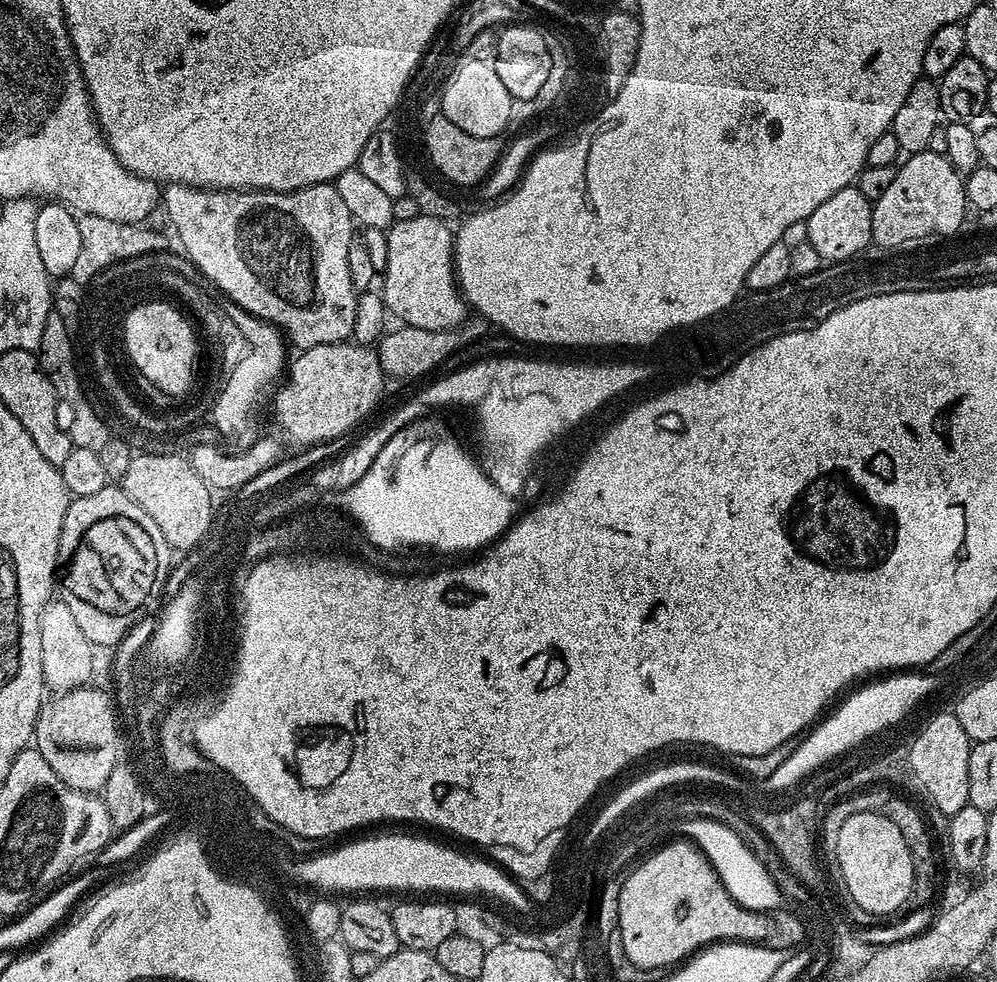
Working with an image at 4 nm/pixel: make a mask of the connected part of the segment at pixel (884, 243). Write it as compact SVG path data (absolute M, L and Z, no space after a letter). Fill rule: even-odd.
M930 151L913 152L897 167L894 182L886 189L886 194L882 194L882 198L878 198L873 203L872 239L879 247L893 248L899 244L911 244L924 242L929 238L940 238L936 236L953 235L952 237L955 237L965 227L964 208L966 209L964 176L956 171L948 157Z

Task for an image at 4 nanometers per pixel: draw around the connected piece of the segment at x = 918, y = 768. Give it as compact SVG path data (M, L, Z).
M952 710L932 716L920 728L920 733L908 748L907 771L924 787L928 800L944 818L958 814L968 802L968 766L973 741L968 739L962 722Z

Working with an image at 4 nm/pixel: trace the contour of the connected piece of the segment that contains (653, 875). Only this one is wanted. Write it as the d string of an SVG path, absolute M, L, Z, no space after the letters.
M668 848L668 852L660 852L660 856L656 860L651 860L649 864L644 864L644 869L636 872L636 877L633 880L628 880L626 902L622 902L622 924L628 944L628 956L632 960L642 962L642 964L676 960L676 956L684 956L684 952L688 952L688 948L696 948L696 944L704 944L704 940L709 940L712 943L712 936L758 933L763 929L763 921L759 921L755 916L748 916L748 912L740 912L740 908L736 908L736 904L732 904L732 900L728 900L728 896L724 896L724 890L720 888L719 884L716 884L715 877L712 876L712 868L708 868L708 864L704 864L704 860L700 860L700 856L696 856L696 852L692 852L692 848Z

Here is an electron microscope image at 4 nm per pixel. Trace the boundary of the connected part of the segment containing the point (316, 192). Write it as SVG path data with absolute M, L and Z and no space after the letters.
M335 183L315 184L293 192L258 192L238 188L195 188L189 184L168 184L162 192L162 207L172 223L171 231L180 239L179 247L183 255L192 261L195 267L213 285L217 284L223 295L229 296L232 302L247 310L251 316L276 325L289 341L297 344L297 349L313 348L323 344L338 344L347 341L354 330L356 317L357 290L350 282L350 266L346 263L346 254L350 254L350 242L354 239L354 221L350 210L346 210L346 202L342 202L342 194L338 194Z

